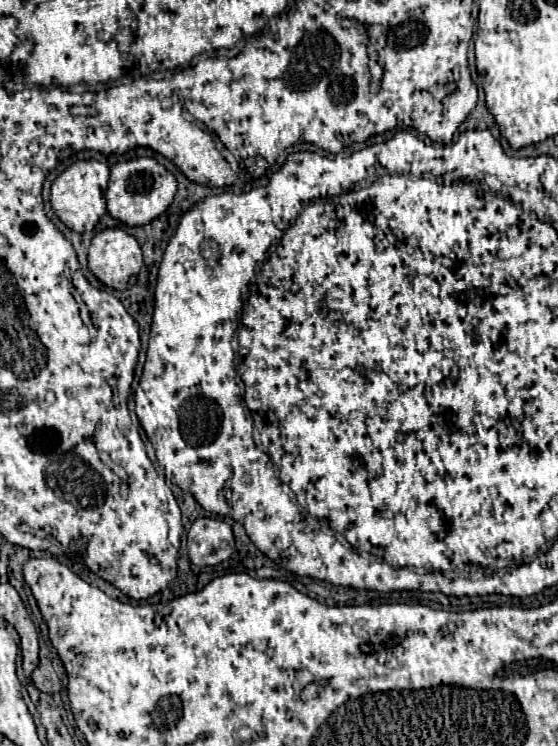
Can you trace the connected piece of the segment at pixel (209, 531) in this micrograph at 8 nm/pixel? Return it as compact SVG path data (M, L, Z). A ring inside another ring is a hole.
M197 518L187 534L189 560L197 566L215 566L235 552L233 530L217 518Z

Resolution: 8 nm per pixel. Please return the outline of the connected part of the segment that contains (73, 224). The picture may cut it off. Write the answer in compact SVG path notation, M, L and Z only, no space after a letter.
M77 160L63 174L59 174L51 186L51 206L59 220L75 232L93 230L99 218L107 212L105 188L109 180L109 166L97 160Z

